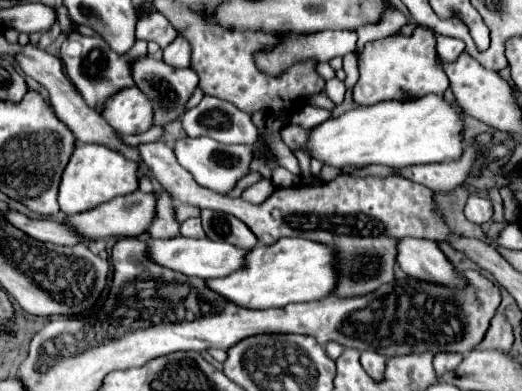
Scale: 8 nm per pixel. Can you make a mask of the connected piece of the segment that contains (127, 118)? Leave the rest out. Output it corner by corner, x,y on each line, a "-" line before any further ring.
137,86
117,92
101,106
103,118
123,136
143,134
153,126
153,104

